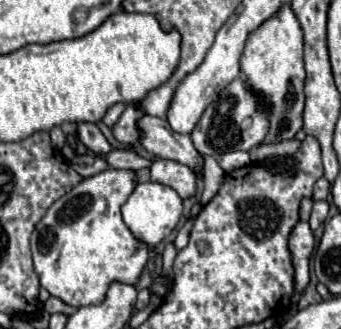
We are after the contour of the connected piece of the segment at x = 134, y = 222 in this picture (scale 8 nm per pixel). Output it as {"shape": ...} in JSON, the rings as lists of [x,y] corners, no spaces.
{"shape":[[[157,182],[137,184],[137,188],[129,196],[129,200],[121,206],[123,222],[127,224],[127,228],[137,238],[147,242],[149,246],[157,246],[163,238],[167,238],[173,232],[173,228],[177,226],[177,222],[181,218],[181,212],[183,212],[183,204],[181,204],[179,194],[173,188],[157,184]]]}

